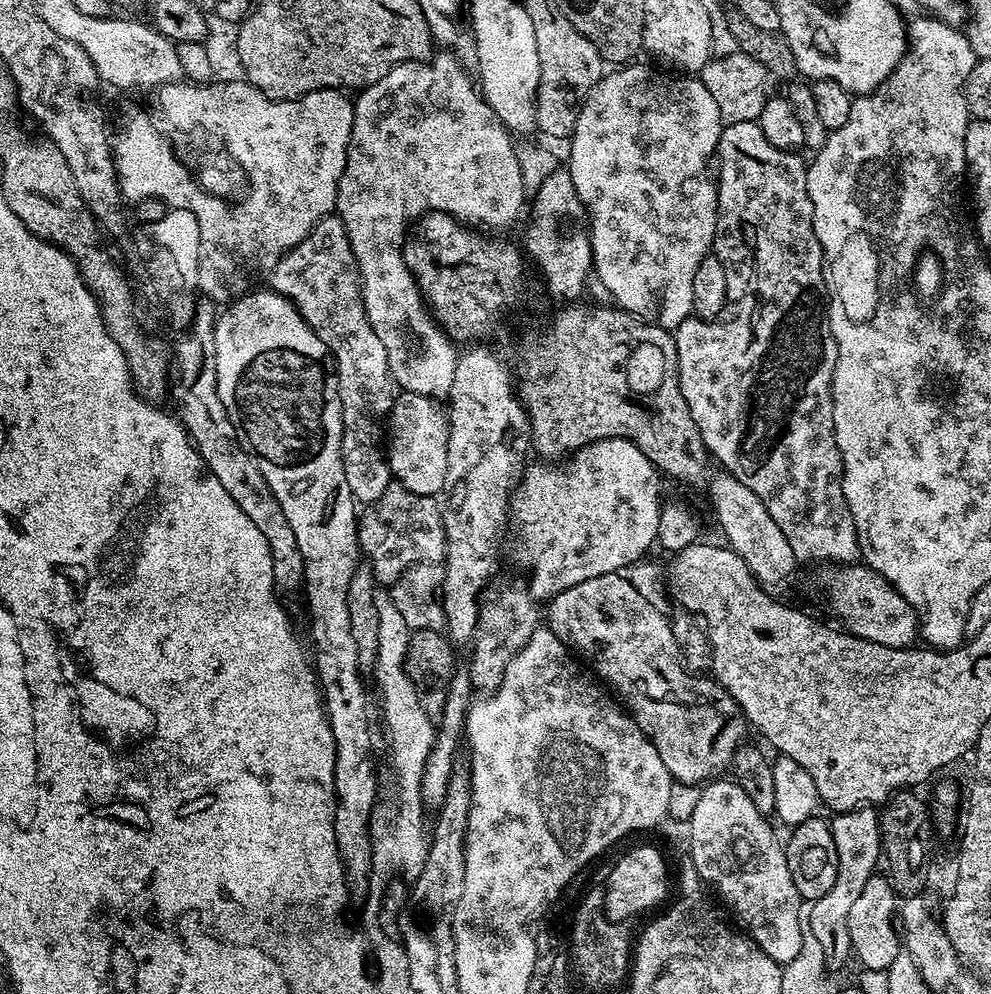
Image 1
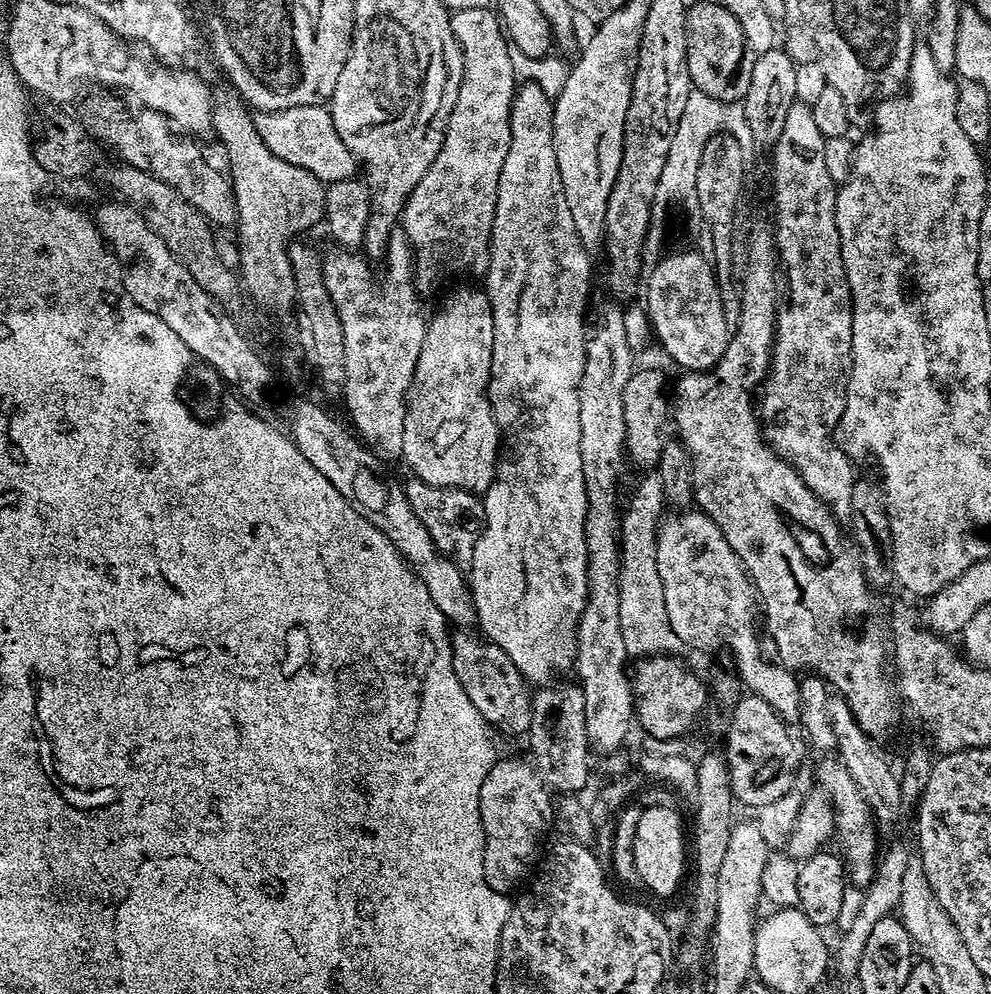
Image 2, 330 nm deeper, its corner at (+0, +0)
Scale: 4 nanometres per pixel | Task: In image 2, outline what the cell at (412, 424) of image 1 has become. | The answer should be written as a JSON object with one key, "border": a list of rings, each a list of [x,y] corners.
{"border":[[[460,288],[444,300],[436,317],[427,321],[422,350],[414,370],[408,398],[404,402],[404,429],[402,430],[403,463],[412,467],[415,479],[442,486],[461,488],[467,492],[483,494],[496,477],[496,462],[502,447],[500,427],[492,416],[488,401],[488,379],[494,350],[494,314],[487,291]]]}

